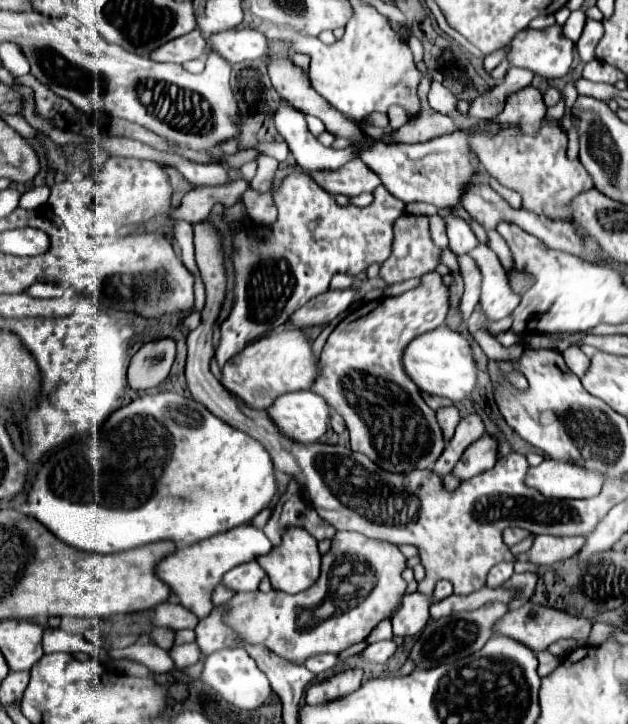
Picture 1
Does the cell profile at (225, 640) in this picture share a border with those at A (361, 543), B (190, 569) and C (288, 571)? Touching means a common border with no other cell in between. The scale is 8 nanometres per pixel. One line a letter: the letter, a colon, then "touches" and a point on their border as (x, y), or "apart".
A: touches (228, 625)
B: touches (208, 615)
C: apart

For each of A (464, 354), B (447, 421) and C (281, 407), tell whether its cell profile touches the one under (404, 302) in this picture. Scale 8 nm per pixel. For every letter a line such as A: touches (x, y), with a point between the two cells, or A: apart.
A: touches (404, 353)
B: touches (440, 426)
C: touches (323, 397)

